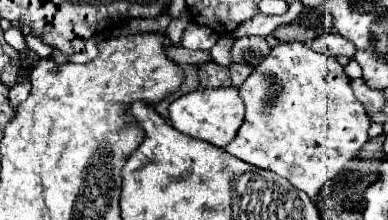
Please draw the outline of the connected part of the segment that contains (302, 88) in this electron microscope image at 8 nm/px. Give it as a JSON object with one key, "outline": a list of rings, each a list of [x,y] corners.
{"outline":[[[279,43],[273,47],[263,65],[255,67],[255,71],[243,81],[239,97],[245,103],[245,121],[225,151],[245,163],[285,177],[293,187],[305,191],[313,203],[319,189],[333,179],[345,163],[355,159],[369,139],[369,119],[365,107],[353,95],[351,79],[335,57],[313,53],[305,43]]]}

